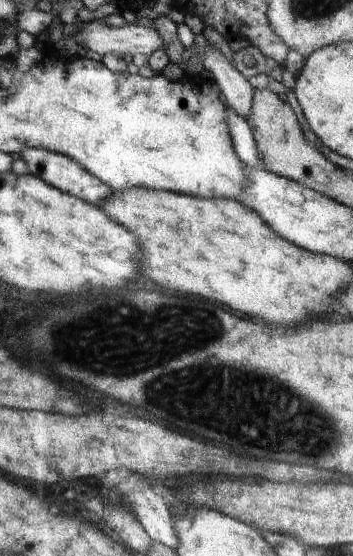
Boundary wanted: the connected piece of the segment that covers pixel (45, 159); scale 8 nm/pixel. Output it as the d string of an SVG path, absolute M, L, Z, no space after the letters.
M24 149L20 154L30 173L84 202L100 207L114 192L113 188L64 154L44 149Z

